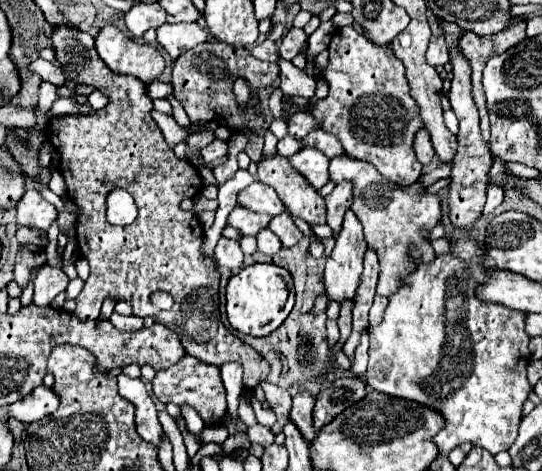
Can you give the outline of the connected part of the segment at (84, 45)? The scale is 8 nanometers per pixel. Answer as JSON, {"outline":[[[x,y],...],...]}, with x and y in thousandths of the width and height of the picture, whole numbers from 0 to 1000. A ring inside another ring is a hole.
{"outline":[[[109,55],[94,81],[101,89],[105,140],[113,140],[131,170],[172,178],[179,191],[190,191],[201,204],[201,221],[190,234],[172,238],[164,246],[153,242],[101,246],[90,255],[83,276],[87,297],[94,297],[101,318],[113,327],[109,365],[120,378],[124,412],[149,442],[149,459],[142,467],[142,518],[149,544],[157,544],[168,565],[168,586],[157,599],[149,624],[142,628],[142,654],[138,654],[142,675],[179,679],[194,633],[231,637],[245,650],[249,671],[282,671],[290,684],[312,692],[338,722],[338,739],[349,756],[360,756],[363,764],[397,777],[411,777],[419,769],[441,769],[452,786],[452,824],[467,828],[478,811],[493,803],[496,773],[459,730],[445,726],[434,709],[426,709],[411,692],[404,671],[404,577],[397,552],[371,539],[375,488],[367,471],[356,471],[352,450],[334,446],[334,429],[341,420],[363,416],[375,399],[363,357],[349,340],[330,340],[319,327],[319,318],[308,310],[297,276],[290,272],[290,263],[275,242],[282,217],[268,195],[268,178],[260,178],[253,166],[208,157],[194,140],[194,132],[186,132],[175,106],[175,85],[161,68]],[[208,399],[231,399],[249,420],[256,459],[242,480],[208,480],[194,463],[194,420]],[[286,616],[304,616],[308,624],[319,628],[323,645],[315,658],[301,662],[282,654],[279,624]]]}

